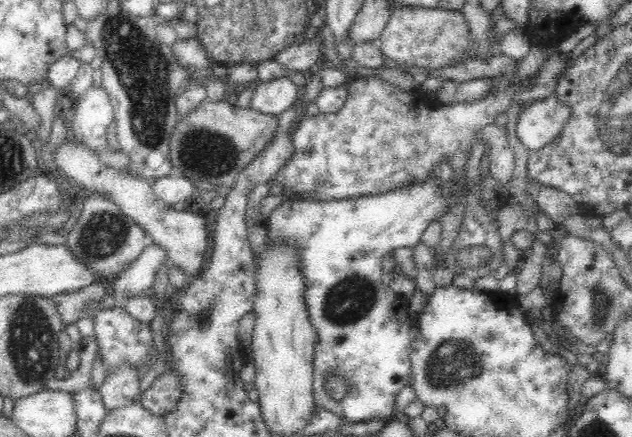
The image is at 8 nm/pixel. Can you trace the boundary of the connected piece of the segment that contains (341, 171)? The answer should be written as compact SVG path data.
M558 51L552 54L540 67L533 86L518 86L514 84L505 92L489 93L484 99L474 103L454 102L442 106L435 93L423 92L421 87L412 91L404 91L393 83L388 83L379 77L367 76L352 78L347 86L348 97L346 103L335 113L328 113L306 117L297 124L290 135L293 153L283 167L276 171L273 178L276 184L284 186L282 202L312 201L313 203L328 203L340 199L356 199L356 197L370 197L386 191L396 191L410 187L420 181L434 179L434 168L438 163L451 163L460 153L472 153L473 143L481 137L480 131L486 125L493 124L495 117L507 112L512 99L522 106L543 100L552 94L557 86L560 75L567 67L574 63L574 59L566 60L565 54Z

